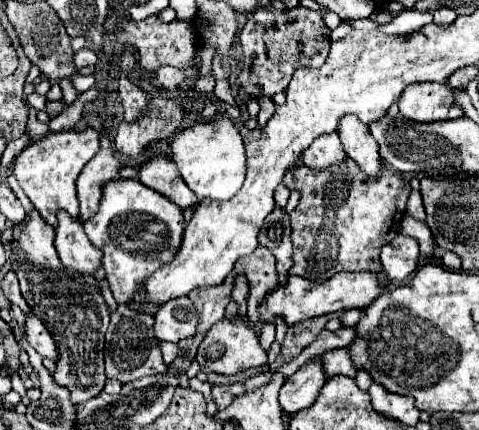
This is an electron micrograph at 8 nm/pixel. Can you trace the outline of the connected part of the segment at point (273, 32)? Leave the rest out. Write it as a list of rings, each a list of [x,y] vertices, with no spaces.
[[[297,6],[295,12],[257,10],[239,32],[243,48],[243,70],[237,78],[239,88],[249,96],[273,96],[283,92],[297,68],[323,66],[331,44],[329,34],[331,30],[325,26],[323,18],[305,6]]]

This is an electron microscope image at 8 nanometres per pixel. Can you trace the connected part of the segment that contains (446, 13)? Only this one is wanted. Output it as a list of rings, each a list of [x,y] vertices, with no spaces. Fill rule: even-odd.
[[[439,8],[433,16],[435,16],[437,26],[449,26],[457,18],[457,14],[453,10],[449,10],[449,8]]]

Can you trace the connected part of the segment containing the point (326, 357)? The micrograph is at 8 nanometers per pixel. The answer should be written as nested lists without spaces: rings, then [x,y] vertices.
[[[339,348],[339,350],[329,350],[327,354],[323,354],[323,368],[327,378],[343,374],[343,376],[351,376],[355,378],[355,364],[351,360],[351,354],[347,348]]]

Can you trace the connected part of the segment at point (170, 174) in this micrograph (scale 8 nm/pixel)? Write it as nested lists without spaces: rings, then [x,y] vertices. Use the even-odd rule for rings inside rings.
[[[165,154],[153,156],[145,164],[141,164],[139,166],[139,180],[145,186],[167,196],[171,202],[175,202],[183,210],[187,206],[197,204],[195,194],[191,194],[191,190],[187,190],[187,184],[183,182],[183,178],[179,178],[177,166],[173,164],[171,156],[165,156]]]

